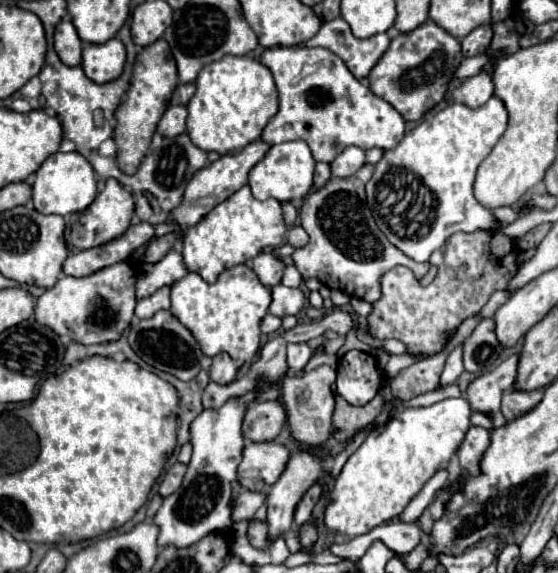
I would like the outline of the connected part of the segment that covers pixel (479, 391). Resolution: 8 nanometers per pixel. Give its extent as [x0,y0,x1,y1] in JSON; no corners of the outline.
[465,355,519,427]

